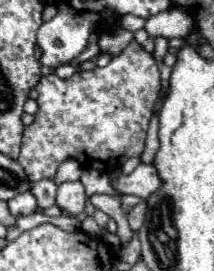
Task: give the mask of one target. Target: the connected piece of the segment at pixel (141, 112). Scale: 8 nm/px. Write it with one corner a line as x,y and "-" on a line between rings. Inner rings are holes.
132,41
132,45
130,45
122,55
114,57
106,67
98,67
98,69
94,69
94,71
80,71
80,73
74,73
70,79
58,79
54,73
52,73
52,75
46,75
46,77
42,77
42,79
38,81
36,91
38,91
38,107
40,107
40,109
38,109
38,113
36,113
34,123
24,129
22,149
20,149
20,157
18,157
18,163
24,167
24,171
28,173
30,181
36,183
36,181
40,181
40,179
44,179
44,177
52,179
52,177
56,175
58,165
60,165
62,161
66,161
66,159
72,159
72,157
74,157
76,161
80,161
80,163
82,163
84,159
104,161
104,163
100,163
102,167
96,167
96,169
100,169
102,173
108,173
108,171
114,169
114,167
110,167
112,163
108,163
108,157
112,157
112,155
116,155
116,157
130,157
130,155
140,155
140,153
144,151
146,129
148,129
148,123
150,123
150,117
152,117
152,111
154,111
154,103
158,101
158,93
160,93
160,71
158,71
158,65
156,65
154,57
152,57
148,51
144,51
136,41

